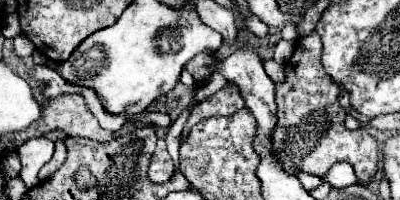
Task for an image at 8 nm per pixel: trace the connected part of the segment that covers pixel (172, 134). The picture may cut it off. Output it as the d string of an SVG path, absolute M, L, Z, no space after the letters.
M184 112L182 116L178 116L178 120L168 128L166 132L166 144L168 144L168 152L170 152L170 158L176 162L176 172L180 172L180 154L178 154L178 148L180 148L180 134L182 134L182 128L184 128L184 122L188 120L188 112Z

